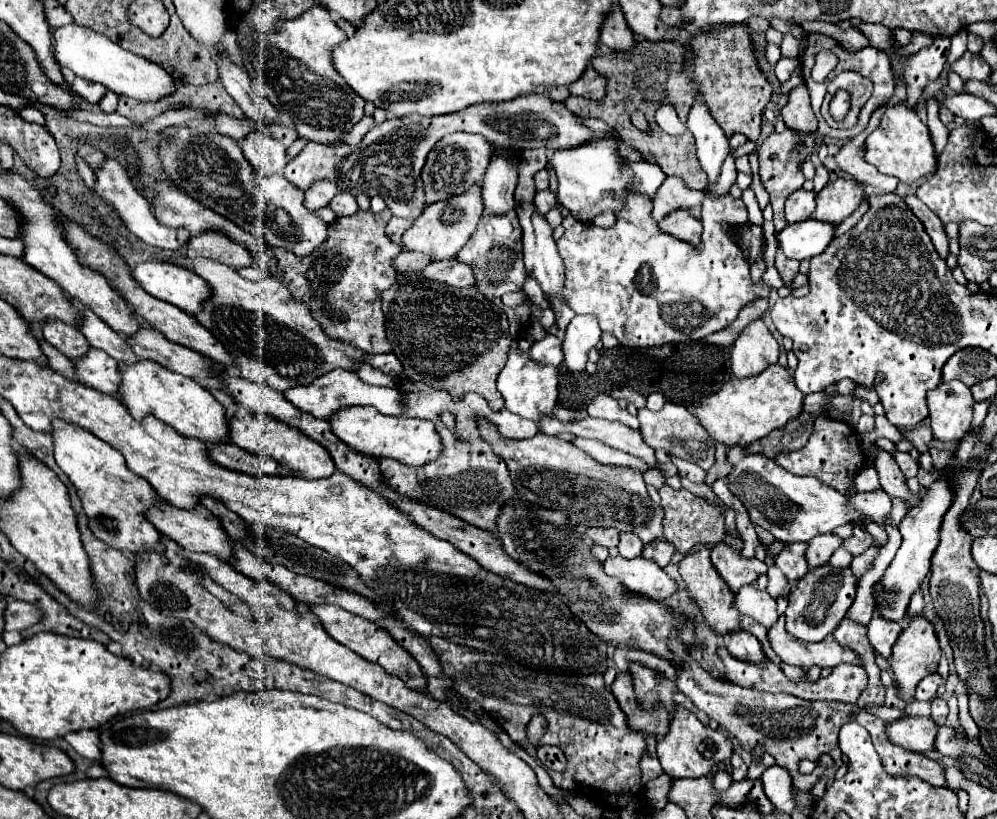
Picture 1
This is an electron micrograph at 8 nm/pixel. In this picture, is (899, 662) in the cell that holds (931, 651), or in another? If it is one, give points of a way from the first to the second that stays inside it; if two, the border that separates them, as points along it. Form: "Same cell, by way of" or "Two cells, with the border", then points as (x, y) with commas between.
Same cell, by way of (915, 660)

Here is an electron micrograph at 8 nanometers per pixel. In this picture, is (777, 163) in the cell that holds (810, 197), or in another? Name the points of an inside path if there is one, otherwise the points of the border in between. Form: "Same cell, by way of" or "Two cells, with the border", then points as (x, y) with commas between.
Two cells, with the border (789, 223), (785, 217), (786, 200), (790, 197), (790, 194), (793, 194), (796, 190), (803, 188)

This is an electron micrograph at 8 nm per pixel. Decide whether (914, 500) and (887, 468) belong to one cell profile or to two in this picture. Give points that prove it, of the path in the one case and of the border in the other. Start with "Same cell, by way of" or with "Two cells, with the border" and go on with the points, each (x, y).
Same cell, by way of (895, 488)

